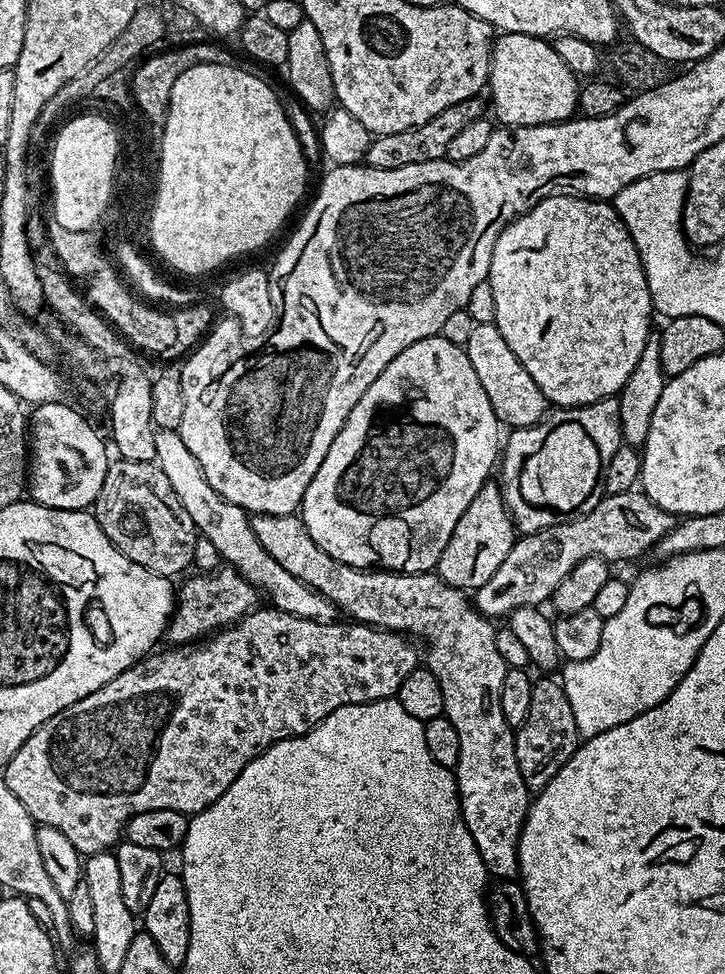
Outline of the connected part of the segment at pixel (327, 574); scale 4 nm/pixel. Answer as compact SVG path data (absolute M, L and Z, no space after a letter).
M253 515L251 521L254 535L258 542L262 542L266 554L270 554L278 566L294 574L294 578L306 582L306 586L326 597L343 615L345 612L348 615L345 617L373 628L407 634L412 638L421 636L428 643L426 667L432 671L434 678L438 678L438 686L442 686L444 715L450 722L454 722L454 730L458 730L458 766L454 769L454 775L456 788L460 791L460 815L464 817L466 830L470 830L470 838L474 838L474 846L478 846L478 854L482 854L482 862L489 877L516 880L520 870L518 842L528 817L530 789L518 770L514 729L502 714L502 682L509 667L502 662L502 654L498 654L498 646L494 643L497 625L489 617L483 616L469 597L468 600L464 597L467 596L465 589L450 586L435 574L365 570L338 562L338 558L330 558L330 554L326 554L326 550L322 550L314 538L310 538L299 515Z

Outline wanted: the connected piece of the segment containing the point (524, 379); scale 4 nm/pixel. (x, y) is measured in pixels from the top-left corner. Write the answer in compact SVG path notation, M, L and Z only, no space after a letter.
M495 323L476 324L470 330L470 338L466 345L470 358L470 366L474 366L474 374L478 374L478 382L482 382L482 390L486 390L486 398L490 398L490 406L494 406L494 414L499 418L501 425L509 429L529 428L544 419L550 405L538 390L538 382L526 374L526 366L518 362L514 350L506 346L506 338L496 329Z

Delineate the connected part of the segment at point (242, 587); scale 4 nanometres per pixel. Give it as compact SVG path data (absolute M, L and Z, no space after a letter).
M219 566L212 571L197 571L192 575L187 577L189 580L181 588L179 585L176 592L176 606L172 609L166 633L167 643L172 646L188 646L203 641L247 616L258 604L256 587L230 567Z

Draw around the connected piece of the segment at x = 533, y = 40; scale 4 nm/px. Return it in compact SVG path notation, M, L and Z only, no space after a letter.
M500 32L495 37L492 45L492 65L490 66L486 88L489 93L492 91L491 111L493 108L496 111L497 118L500 119L499 123L509 128L525 128L526 126L538 126L539 124L559 124L561 120L573 119L577 115L580 103L580 84L576 75L570 70L570 66L566 66L566 62L562 62L562 58L558 58L558 54L552 49L552 45L547 39L531 36L530 34Z

